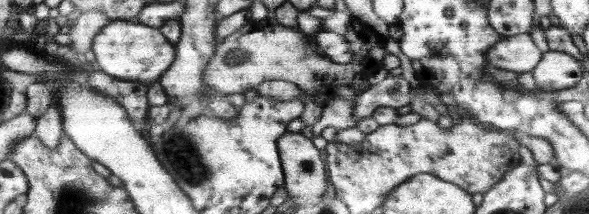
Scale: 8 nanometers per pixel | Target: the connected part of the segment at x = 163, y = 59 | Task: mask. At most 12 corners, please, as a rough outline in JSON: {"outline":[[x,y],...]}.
{"outline":[[124,18],[96,35],[96,68],[158,81],[176,47],[159,28]]}

